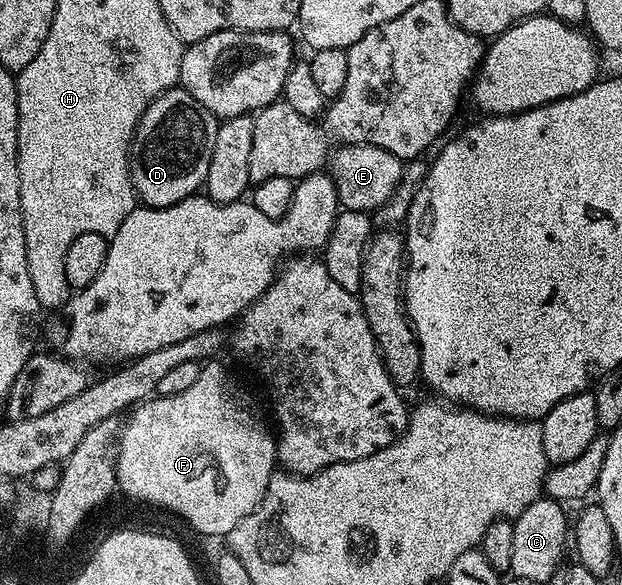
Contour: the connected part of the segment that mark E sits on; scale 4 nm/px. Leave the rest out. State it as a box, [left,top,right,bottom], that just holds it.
[326,144,405,214]

